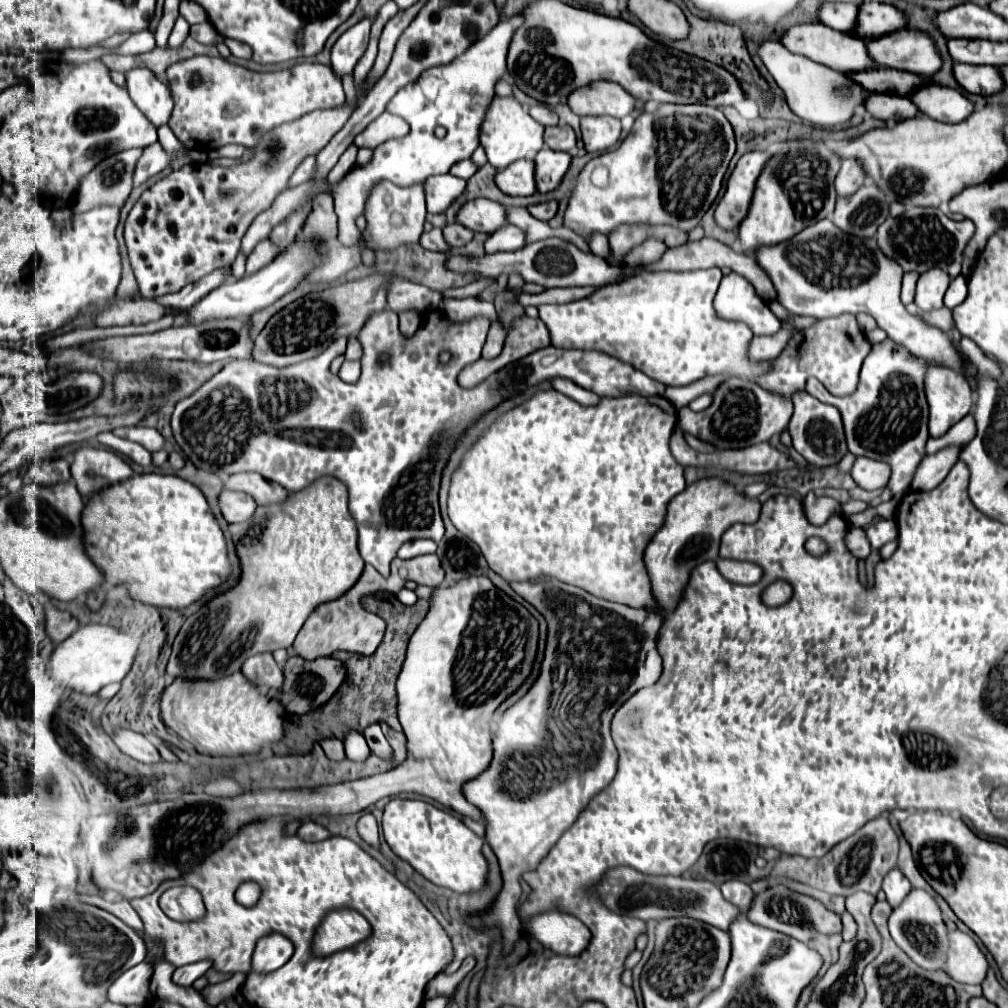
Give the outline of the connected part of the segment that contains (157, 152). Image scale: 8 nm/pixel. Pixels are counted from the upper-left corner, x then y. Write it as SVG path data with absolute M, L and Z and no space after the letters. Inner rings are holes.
M160 142L148 146L142 154L142 158L138 160L138 166L136 166L136 172L134 172L134 186L140 186L142 182L146 182L150 176L158 174L160 170L168 168L172 164L174 156L168 154Z

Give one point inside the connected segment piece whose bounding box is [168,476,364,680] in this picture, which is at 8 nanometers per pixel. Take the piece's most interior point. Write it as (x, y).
(309, 554)

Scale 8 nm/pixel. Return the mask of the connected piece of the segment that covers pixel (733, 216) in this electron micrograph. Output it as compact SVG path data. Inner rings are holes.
M748 152L744 154L736 168L732 170L728 184L726 184L726 194L722 196L722 200L716 206L716 222L726 228L726 230L736 230L740 226L740 222L746 218L750 200L752 200L752 192L756 186L756 178L760 176L764 164L768 160L766 152Z

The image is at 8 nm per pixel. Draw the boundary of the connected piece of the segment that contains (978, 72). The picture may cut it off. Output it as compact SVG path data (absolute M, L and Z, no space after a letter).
M954 64L952 74L956 82L970 94L994 94L1004 86L998 68L974 66L974 64Z

